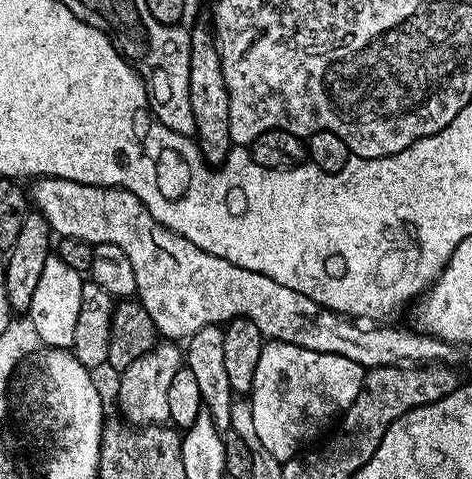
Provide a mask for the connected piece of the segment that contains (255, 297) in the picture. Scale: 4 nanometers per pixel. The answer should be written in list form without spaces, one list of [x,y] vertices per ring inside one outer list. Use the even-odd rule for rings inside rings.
[[[37,177],[32,180],[33,188],[27,194],[32,206],[49,223],[50,232],[54,236],[66,239],[75,237],[79,241],[91,244],[106,243],[119,245],[123,253],[131,260],[131,269],[135,269],[137,285],[136,298],[151,313],[151,321],[155,321],[158,336],[169,341],[188,341],[199,329],[224,325],[230,319],[246,319],[255,321],[259,333],[266,340],[287,345],[299,345],[303,349],[311,349],[315,353],[331,353],[339,357],[347,357],[363,368],[400,367],[402,365],[433,365],[445,361],[451,351],[450,344],[432,335],[426,335],[416,329],[408,331],[405,327],[385,327],[389,325],[362,325],[352,318],[329,311],[323,305],[311,301],[303,293],[295,293],[295,289],[287,289],[287,285],[279,285],[279,281],[271,281],[271,277],[263,277],[263,273],[255,273],[227,261],[223,257],[215,257],[199,245],[191,245],[187,237],[167,229],[145,208],[130,191],[119,187],[92,187],[70,179],[51,179]]]

